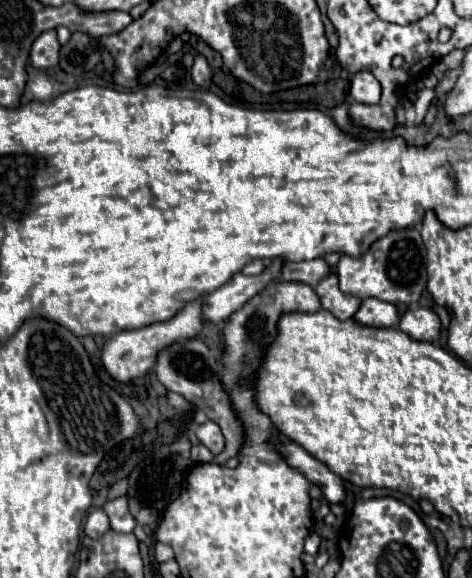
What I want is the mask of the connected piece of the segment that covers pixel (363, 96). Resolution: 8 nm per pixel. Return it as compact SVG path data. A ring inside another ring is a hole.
M357 72L351 80L349 94L361 104L377 104L381 98L381 84L371 72Z

